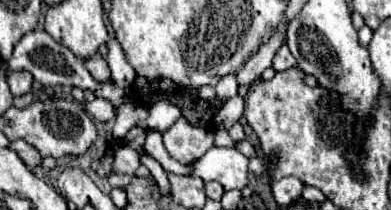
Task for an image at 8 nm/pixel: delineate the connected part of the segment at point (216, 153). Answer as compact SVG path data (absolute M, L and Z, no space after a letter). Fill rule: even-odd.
M212 147L200 161L192 163L192 175L204 181L218 181L226 191L242 189L248 185L248 157L244 157L236 147L220 149Z

